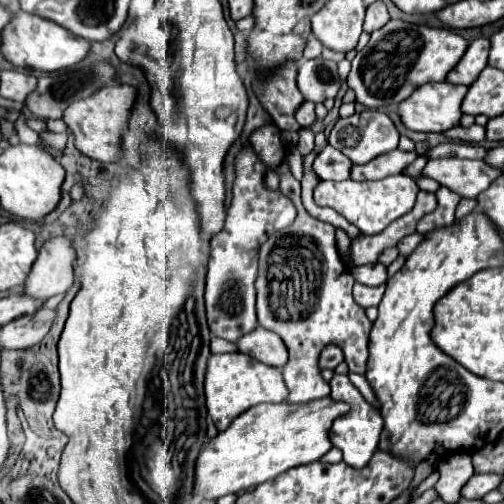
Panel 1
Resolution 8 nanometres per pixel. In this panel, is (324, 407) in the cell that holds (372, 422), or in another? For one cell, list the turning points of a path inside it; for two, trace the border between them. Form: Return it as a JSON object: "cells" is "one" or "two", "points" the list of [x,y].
{"cells":"two","points":[[330,395],[334,399],[346,402],[350,406],[349,413],[337,418],[331,426],[330,437],[334,447]]}

